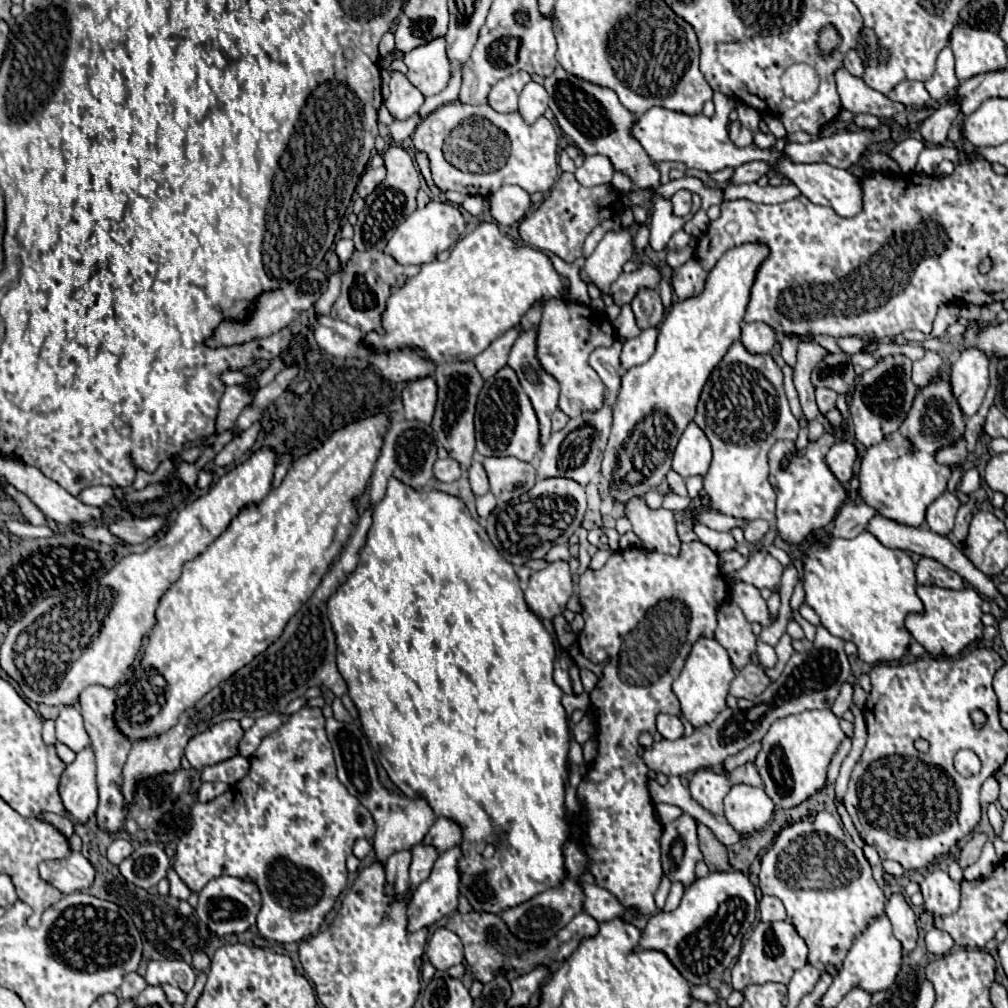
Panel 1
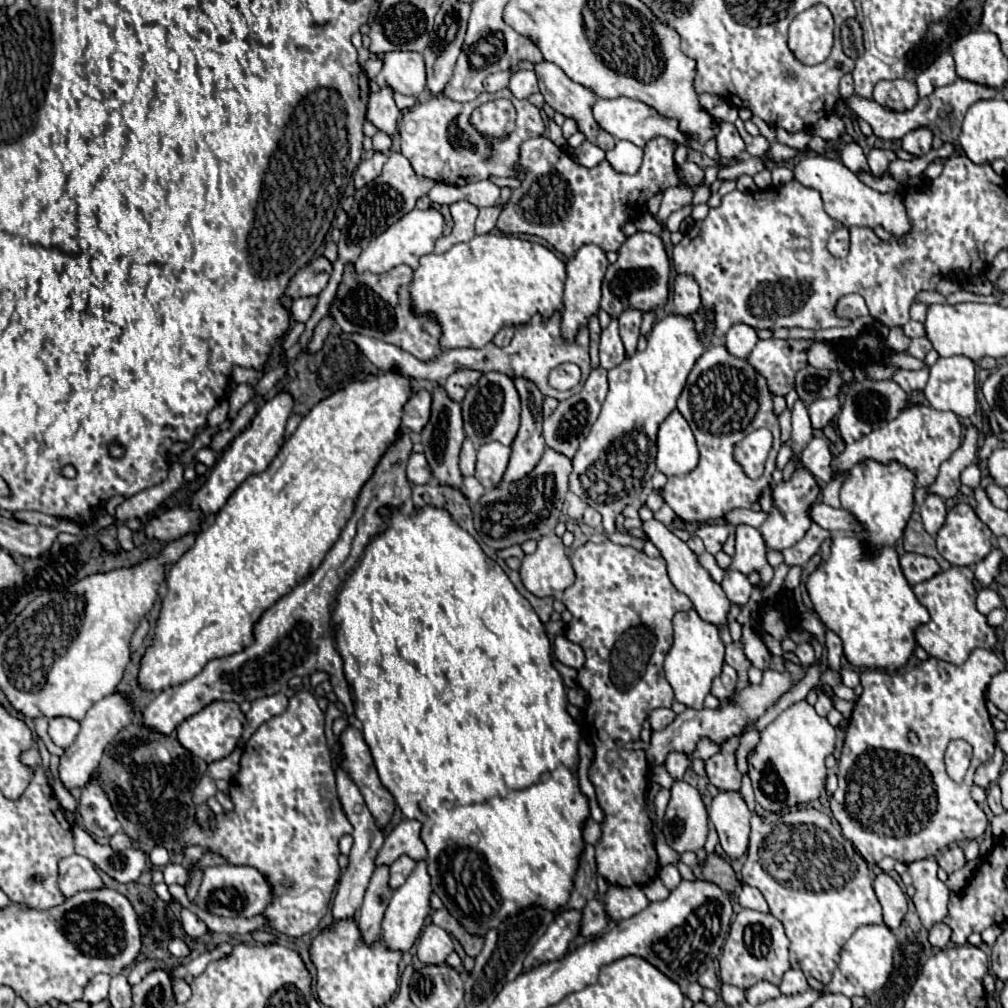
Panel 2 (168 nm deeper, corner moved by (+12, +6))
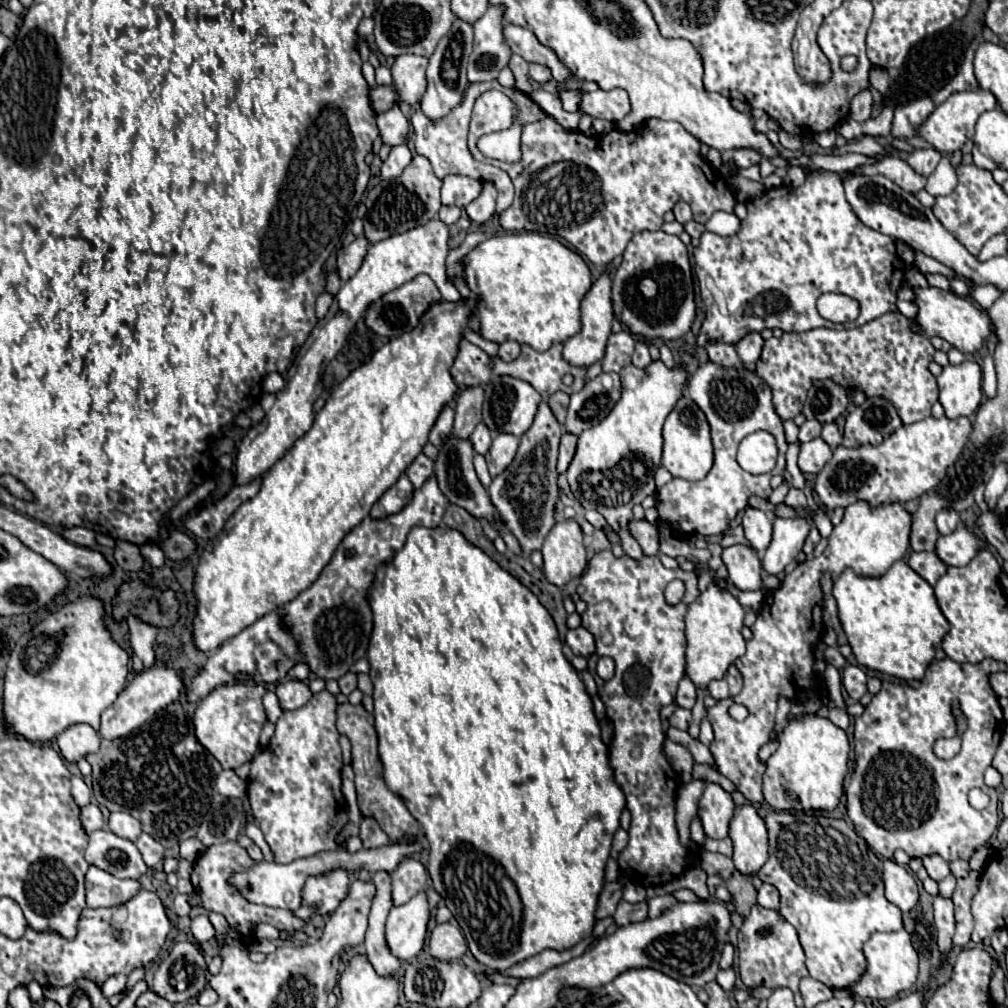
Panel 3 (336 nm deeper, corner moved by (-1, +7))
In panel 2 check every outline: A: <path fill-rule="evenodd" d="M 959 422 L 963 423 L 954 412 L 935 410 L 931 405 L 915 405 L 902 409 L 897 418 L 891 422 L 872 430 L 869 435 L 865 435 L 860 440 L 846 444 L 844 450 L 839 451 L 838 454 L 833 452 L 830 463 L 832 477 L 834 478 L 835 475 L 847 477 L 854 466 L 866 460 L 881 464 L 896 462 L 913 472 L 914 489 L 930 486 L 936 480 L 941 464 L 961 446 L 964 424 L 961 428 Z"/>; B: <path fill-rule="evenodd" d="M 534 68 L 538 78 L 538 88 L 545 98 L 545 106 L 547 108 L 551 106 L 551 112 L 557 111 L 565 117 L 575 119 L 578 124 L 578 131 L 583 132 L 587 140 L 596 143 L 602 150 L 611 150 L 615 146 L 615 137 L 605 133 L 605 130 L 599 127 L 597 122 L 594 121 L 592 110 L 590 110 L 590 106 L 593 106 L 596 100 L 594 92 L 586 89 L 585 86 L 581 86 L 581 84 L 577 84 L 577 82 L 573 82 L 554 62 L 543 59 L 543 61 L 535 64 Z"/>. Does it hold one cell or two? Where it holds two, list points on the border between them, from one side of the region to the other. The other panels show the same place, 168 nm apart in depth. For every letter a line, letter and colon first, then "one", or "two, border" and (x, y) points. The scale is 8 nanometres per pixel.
A: one
B: one

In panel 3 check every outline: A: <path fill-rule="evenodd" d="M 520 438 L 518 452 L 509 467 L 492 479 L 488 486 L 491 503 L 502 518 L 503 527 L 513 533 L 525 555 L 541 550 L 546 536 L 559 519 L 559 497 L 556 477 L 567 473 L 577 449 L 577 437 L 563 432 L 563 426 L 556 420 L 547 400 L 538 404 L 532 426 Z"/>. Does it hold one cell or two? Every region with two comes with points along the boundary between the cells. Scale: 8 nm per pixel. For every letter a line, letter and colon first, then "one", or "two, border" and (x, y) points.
A: two, border (563, 432), (558, 444), (556, 458), (557, 474)

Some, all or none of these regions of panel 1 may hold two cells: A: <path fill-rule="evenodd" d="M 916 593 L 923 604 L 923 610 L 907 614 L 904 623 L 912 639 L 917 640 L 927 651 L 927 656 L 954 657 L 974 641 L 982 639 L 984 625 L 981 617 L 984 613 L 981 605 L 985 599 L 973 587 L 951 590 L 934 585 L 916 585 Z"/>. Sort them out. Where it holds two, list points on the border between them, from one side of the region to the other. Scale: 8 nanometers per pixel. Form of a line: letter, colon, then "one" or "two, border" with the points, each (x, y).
A: one

